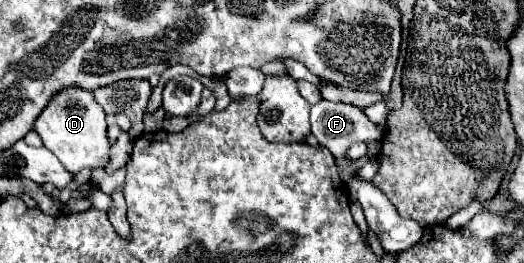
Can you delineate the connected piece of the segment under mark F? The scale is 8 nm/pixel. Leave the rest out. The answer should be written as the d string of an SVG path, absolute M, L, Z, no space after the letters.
M320 100L310 110L310 132L316 136L316 140L326 146L336 158L342 158L346 152L346 146L350 142L376 142L382 140L382 130L368 120L368 116L362 112L362 108L354 104L344 102L326 102Z

